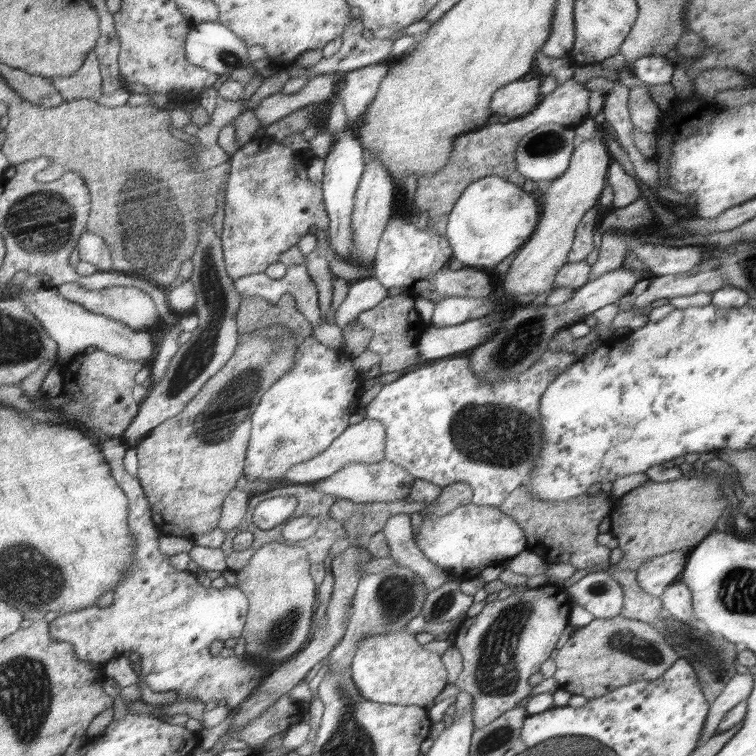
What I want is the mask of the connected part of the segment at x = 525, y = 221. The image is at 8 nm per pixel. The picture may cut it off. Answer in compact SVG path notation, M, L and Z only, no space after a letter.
M487 176L471 184L459 198L451 218L447 236L451 240L455 260L471 268L497 268L505 258L517 252L537 230L541 220L539 194L527 194L519 186L501 176Z

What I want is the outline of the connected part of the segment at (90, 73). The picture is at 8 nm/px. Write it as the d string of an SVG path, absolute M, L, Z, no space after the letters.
M95 50L87 56L87 62L83 64L83 68L77 74L51 76L49 80L59 88L59 92L65 96L67 102L73 102L73 100L99 102L99 98L105 94L105 76L101 70L99 54Z

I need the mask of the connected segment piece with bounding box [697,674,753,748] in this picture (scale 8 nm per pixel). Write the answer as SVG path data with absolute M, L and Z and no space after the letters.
M735 674L733 678L729 678L729 682L723 686L723 690L719 692L719 696L709 702L709 712L705 718L705 724L701 728L699 734L699 746L703 746L707 740L711 740L711 736L715 736L717 726L721 722L721 718L739 702L747 700L749 694L753 690L753 676L749 674Z

